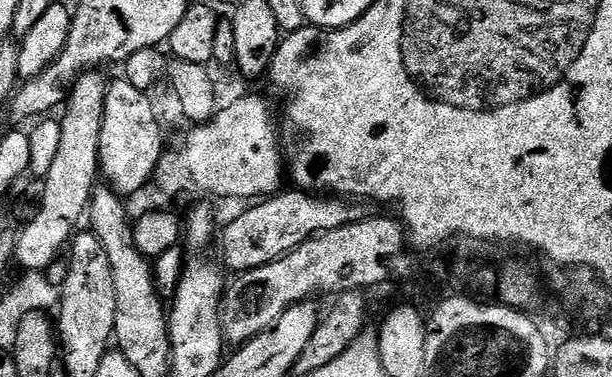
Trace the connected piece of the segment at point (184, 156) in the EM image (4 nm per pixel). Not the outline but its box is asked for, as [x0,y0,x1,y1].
[154,96,286,202]

